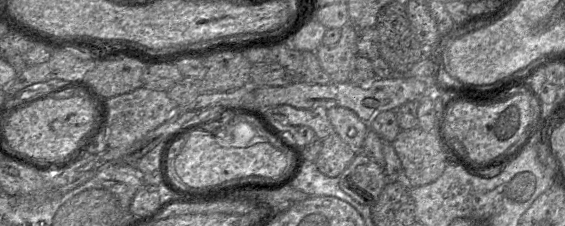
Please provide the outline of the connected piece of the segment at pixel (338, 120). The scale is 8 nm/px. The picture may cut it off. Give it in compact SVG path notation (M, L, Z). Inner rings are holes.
M334 106L327 110L327 116L335 133L355 150L362 150L363 141L369 125L352 110Z

